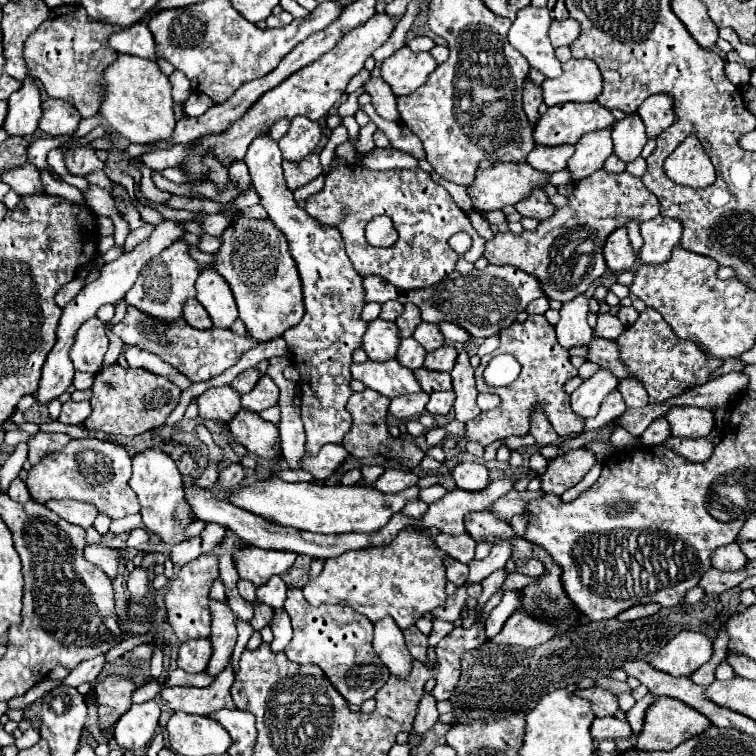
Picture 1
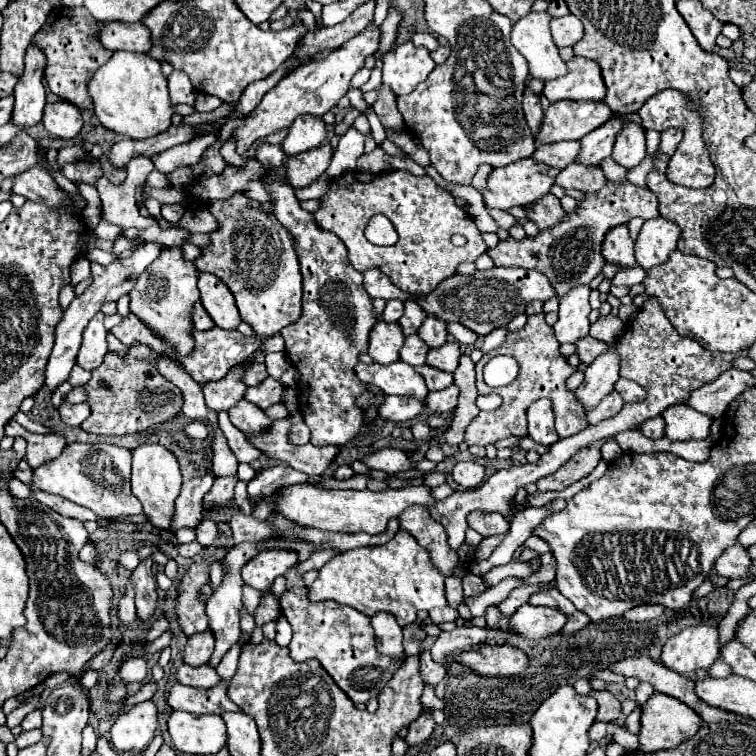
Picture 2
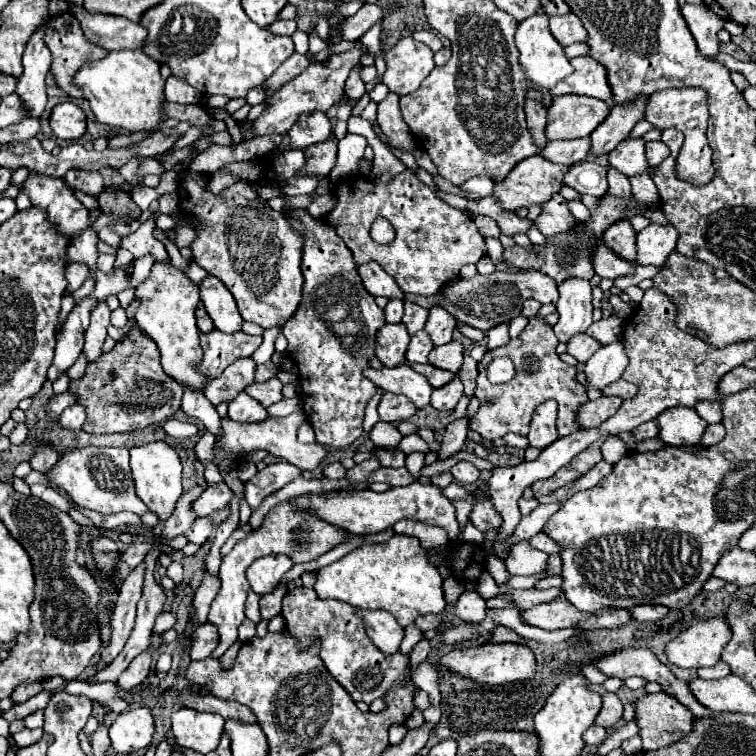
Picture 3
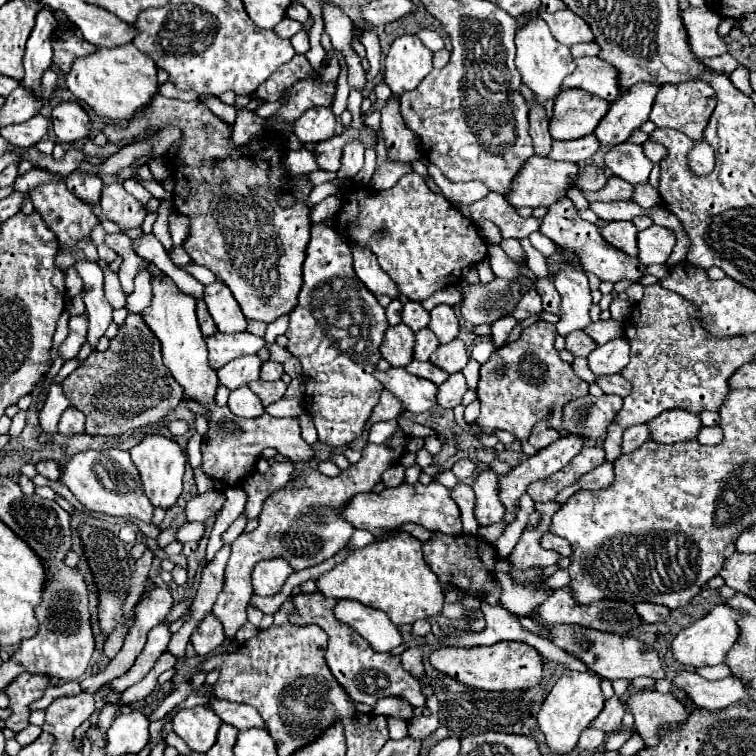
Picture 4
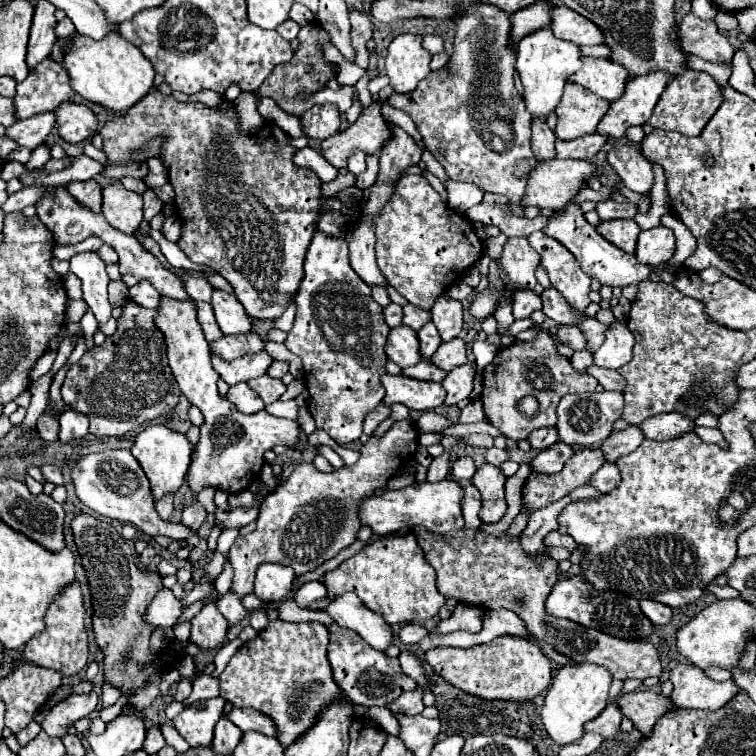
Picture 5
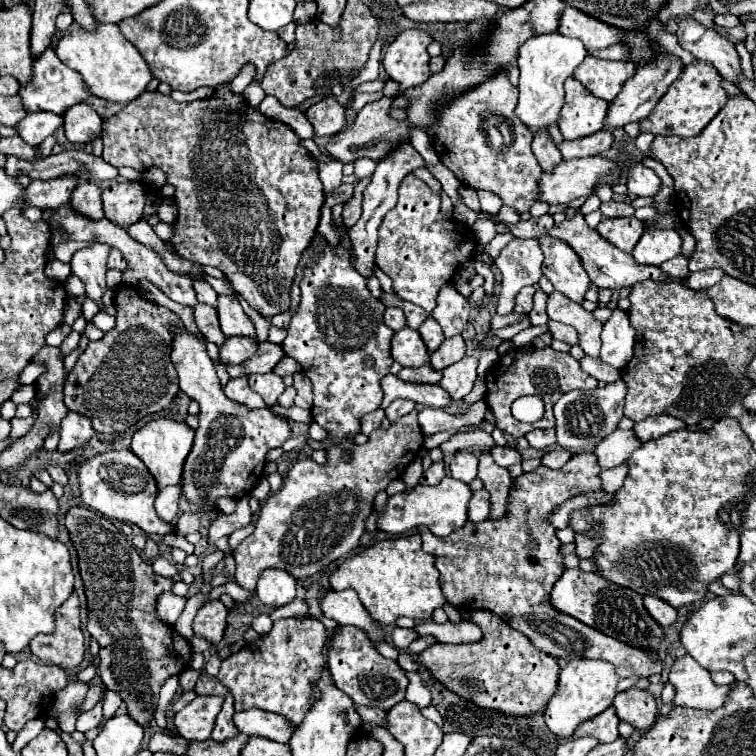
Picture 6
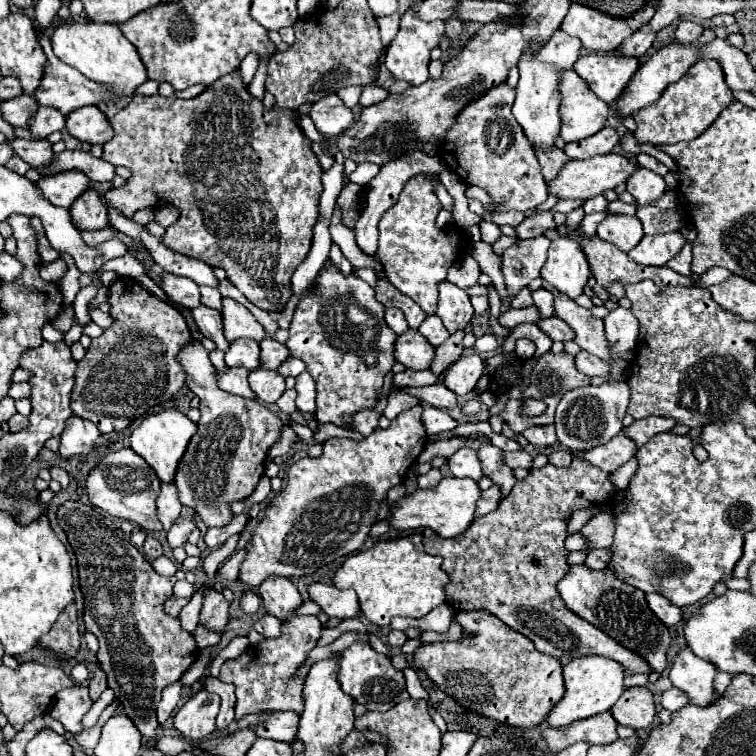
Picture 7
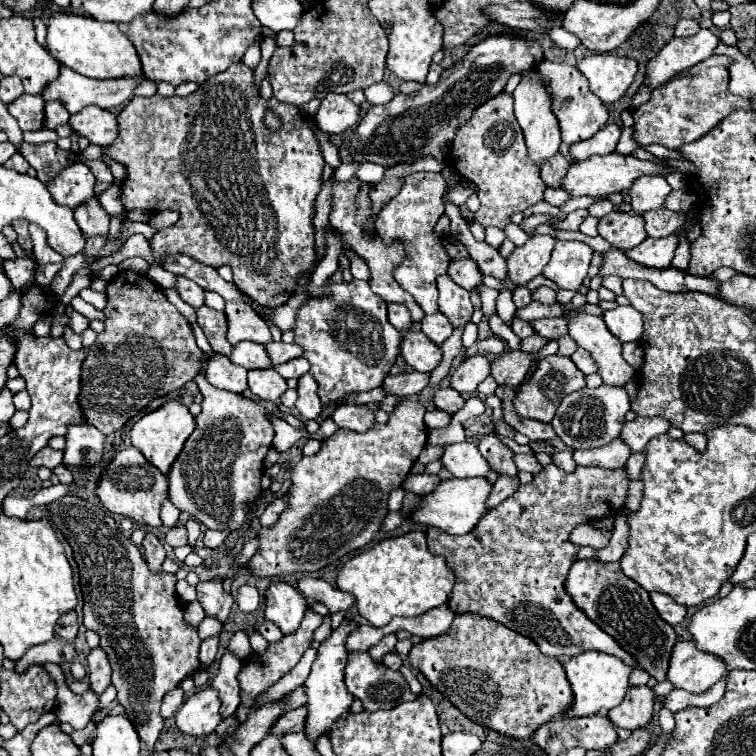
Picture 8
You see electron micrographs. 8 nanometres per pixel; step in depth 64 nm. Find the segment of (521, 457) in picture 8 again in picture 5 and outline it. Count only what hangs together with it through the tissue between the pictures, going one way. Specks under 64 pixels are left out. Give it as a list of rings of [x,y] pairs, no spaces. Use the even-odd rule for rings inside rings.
[[[494,446],[494,448],[486,450],[484,458],[486,458],[486,462],[500,466],[500,464],[504,464],[504,462],[508,460],[508,450],[500,450],[500,448],[496,448],[496,446]]]

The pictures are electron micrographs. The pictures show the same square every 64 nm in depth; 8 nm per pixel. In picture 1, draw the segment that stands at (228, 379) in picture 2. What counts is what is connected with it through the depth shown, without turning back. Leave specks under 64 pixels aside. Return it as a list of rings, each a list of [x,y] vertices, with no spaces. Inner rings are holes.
[[[232,384],[206,390],[198,398],[198,406],[200,406],[200,418],[208,420],[230,420],[242,408],[240,394],[232,388]]]

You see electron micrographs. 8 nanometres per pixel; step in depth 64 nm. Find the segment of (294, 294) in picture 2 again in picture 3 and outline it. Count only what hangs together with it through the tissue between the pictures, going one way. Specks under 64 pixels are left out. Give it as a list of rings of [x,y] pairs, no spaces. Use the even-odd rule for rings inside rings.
[[[186,168],[186,170],[182,172],[182,176],[184,176],[184,180],[180,180],[180,184],[178,184],[178,196],[180,196],[180,204],[178,204],[178,206],[180,206],[180,212],[192,216],[192,218],[198,222],[198,226],[196,226],[196,240],[190,244],[192,260],[194,260],[198,266],[202,266],[204,270],[208,270],[208,274],[220,278],[220,280],[226,284],[226,288],[228,288],[228,290],[232,292],[232,296],[236,298],[238,310],[240,310],[240,314],[242,314],[242,318],[244,318],[246,322],[260,324],[264,330],[266,330],[266,328],[272,328],[272,326],[278,326],[278,324],[284,324],[284,322],[296,312],[296,308],[298,308],[298,304],[300,304],[300,292],[302,292],[302,270],[300,270],[300,264],[302,264],[304,236],[300,236],[300,234],[292,228],[290,218],[288,218],[284,212],[272,210],[272,208],[268,206],[268,202],[266,202],[264,198],[260,198],[260,194],[258,194],[256,188],[254,188],[254,182],[250,182],[250,180],[236,180],[236,182],[234,182],[232,186],[228,186],[222,194],[212,194],[212,192],[210,192],[210,174],[192,172],[190,168]]]

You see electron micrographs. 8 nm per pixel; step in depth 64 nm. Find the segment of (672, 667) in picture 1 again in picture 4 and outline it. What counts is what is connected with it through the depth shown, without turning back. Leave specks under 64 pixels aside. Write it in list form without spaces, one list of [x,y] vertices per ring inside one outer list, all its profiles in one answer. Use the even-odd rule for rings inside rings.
[[[720,604],[714,606],[704,618],[692,622],[690,626],[686,626],[684,630],[680,630],[680,634],[672,640],[672,652],[674,658],[686,666],[714,666],[714,664],[722,664],[728,656],[728,652],[732,650],[732,646],[736,644],[738,636],[740,636],[740,618],[742,618],[742,610],[732,608],[730,604]]]

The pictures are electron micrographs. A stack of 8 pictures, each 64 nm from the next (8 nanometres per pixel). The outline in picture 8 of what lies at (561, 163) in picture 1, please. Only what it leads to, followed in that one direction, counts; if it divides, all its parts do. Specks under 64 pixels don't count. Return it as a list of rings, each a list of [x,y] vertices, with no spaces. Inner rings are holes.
[[[606,124],[602,130],[598,130],[596,136],[582,140],[580,144],[572,144],[570,154],[574,156],[574,160],[586,160],[594,154],[610,154],[614,152],[620,136],[622,128],[618,124]]]

